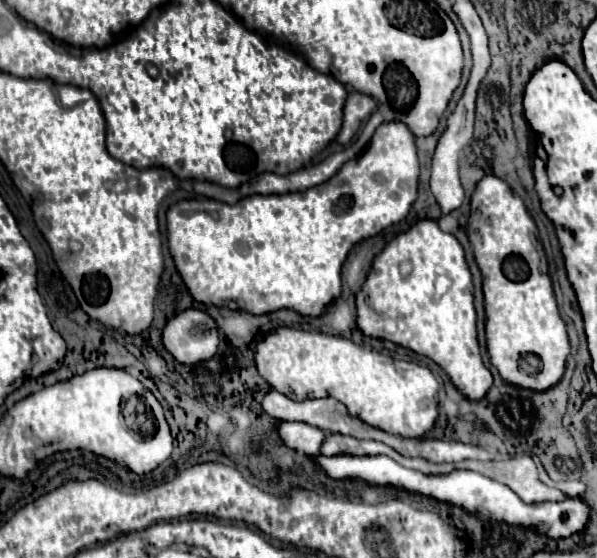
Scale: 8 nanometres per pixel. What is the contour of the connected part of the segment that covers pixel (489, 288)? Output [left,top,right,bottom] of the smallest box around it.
[467,176,571,392]

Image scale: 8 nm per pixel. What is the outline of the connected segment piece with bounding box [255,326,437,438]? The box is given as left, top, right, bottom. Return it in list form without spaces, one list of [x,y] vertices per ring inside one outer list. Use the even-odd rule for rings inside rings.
[[[283,326],[257,344],[255,364],[277,392],[295,400],[333,396],[349,408],[351,416],[389,434],[421,438],[437,420],[437,380],[427,368],[397,362],[341,336]]]

